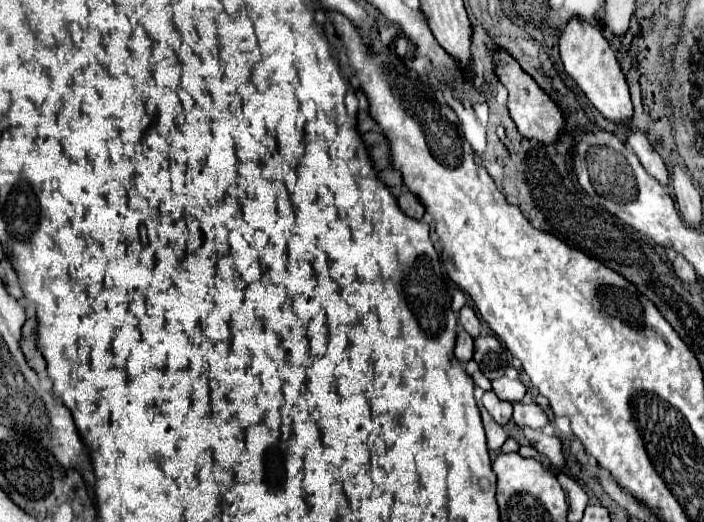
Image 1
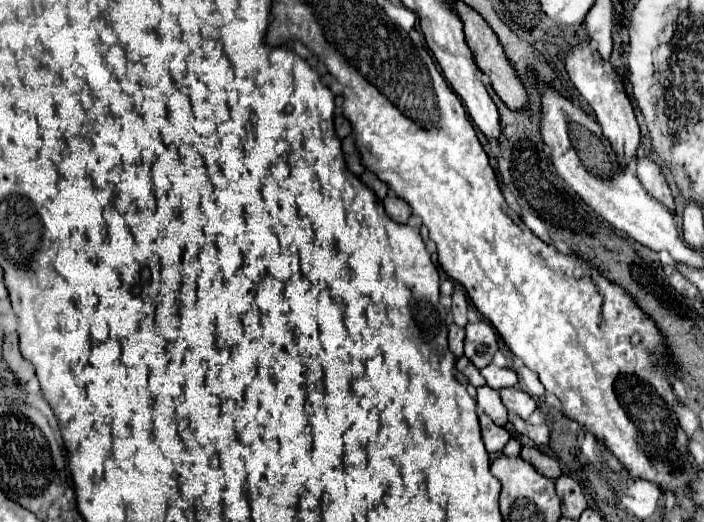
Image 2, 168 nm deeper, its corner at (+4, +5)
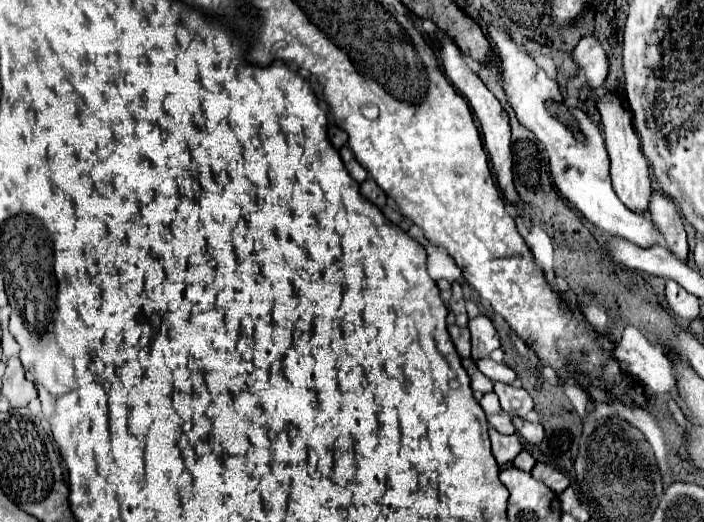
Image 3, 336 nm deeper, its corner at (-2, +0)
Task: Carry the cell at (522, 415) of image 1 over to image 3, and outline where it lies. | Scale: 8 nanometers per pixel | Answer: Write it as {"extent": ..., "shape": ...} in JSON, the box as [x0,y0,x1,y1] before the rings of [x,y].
{"extent":[494,381,534,417],"shape":[[[496,381],[496,383],[494,383],[494,393],[498,395],[502,409],[504,409],[506,413],[510,413],[510,415],[526,417],[526,413],[534,409],[532,397],[530,397],[528,391],[522,389],[522,387],[512,387],[512,385],[506,385],[506,383]]]}

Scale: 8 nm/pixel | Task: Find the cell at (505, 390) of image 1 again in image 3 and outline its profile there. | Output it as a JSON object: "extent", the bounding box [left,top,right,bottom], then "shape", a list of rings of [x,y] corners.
{"extent":[476,357,516,383],"shape":[[[484,357],[482,361],[476,361],[476,365],[478,365],[478,369],[490,379],[490,381],[502,381],[502,383],[514,383],[514,379],[516,379],[516,373],[508,367],[508,365],[504,365],[504,363],[496,363],[496,361],[492,361],[490,357]]]}

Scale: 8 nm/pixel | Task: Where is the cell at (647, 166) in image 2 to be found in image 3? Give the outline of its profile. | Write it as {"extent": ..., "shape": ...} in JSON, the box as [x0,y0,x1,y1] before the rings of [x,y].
{"extent":[650,193,688,261],"shape":[[[652,193],[650,217],[652,217],[654,225],[660,229],[668,251],[674,253],[676,257],[680,257],[682,261],[686,261],[688,259],[686,231],[684,231],[682,219],[680,219],[672,199],[668,199],[666,195],[660,195],[660,193]]]}

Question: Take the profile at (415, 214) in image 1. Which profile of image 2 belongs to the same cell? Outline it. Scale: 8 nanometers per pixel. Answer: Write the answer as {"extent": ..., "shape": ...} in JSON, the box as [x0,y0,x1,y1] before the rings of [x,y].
{"extent":[384,194,412,224],"shape":[[[388,194],[388,196],[386,196],[386,200],[384,200],[384,208],[386,208],[388,216],[390,216],[392,220],[400,222],[400,224],[406,224],[408,218],[412,216],[410,206],[408,206],[402,198],[398,198],[396,194]]]}

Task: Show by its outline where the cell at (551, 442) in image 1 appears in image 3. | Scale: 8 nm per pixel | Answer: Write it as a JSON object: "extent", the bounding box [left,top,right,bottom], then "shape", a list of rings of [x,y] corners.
{"extent":[512,417,544,443],"shape":[[[512,417],[516,431],[528,441],[528,443],[540,443],[544,439],[544,427],[540,423],[530,423],[522,417]]]}

